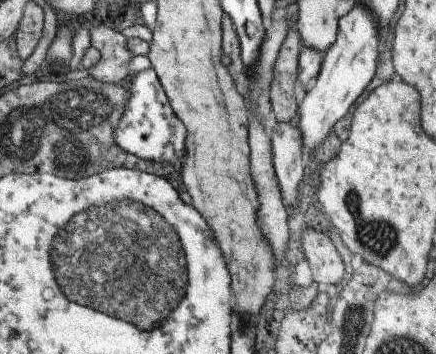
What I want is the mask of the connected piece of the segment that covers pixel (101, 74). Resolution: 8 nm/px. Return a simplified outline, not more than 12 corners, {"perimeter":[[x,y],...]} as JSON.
{"perimeter":[[89,25],[90,46],[100,59],[91,78],[114,84],[131,72],[126,37]]}

